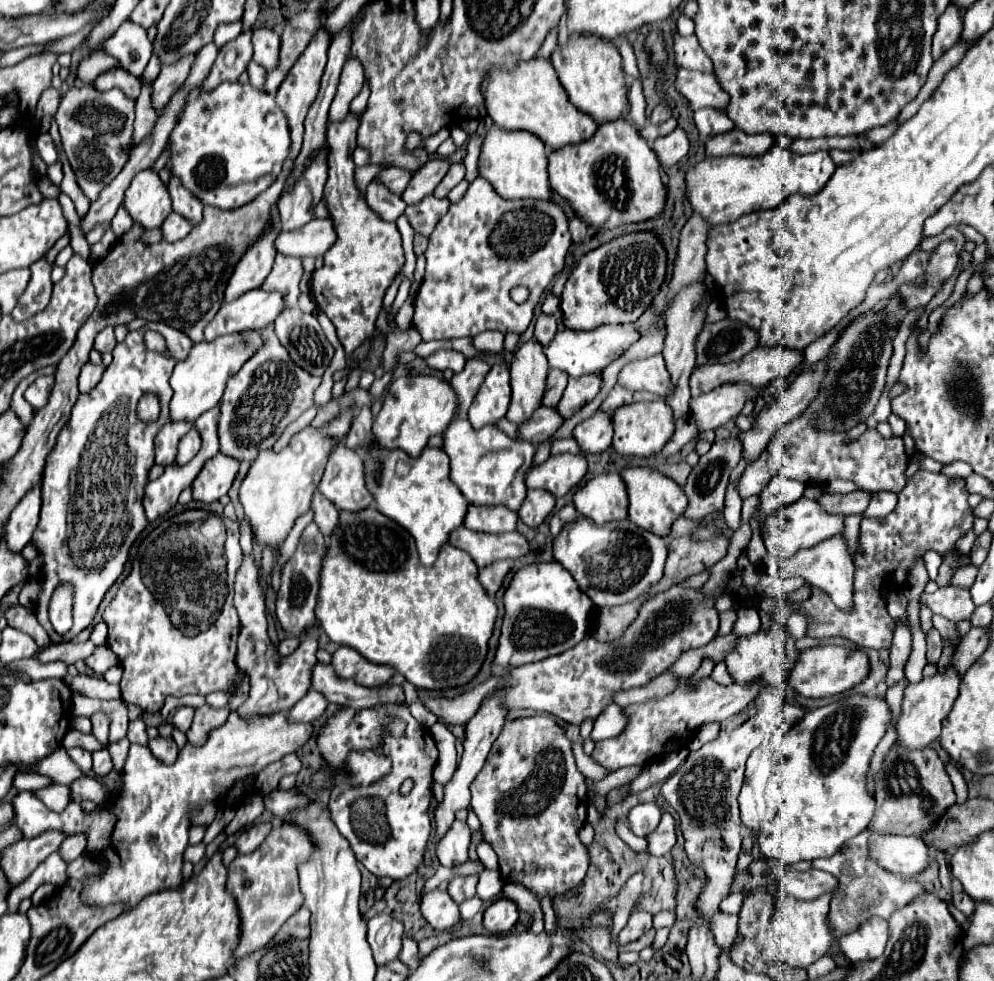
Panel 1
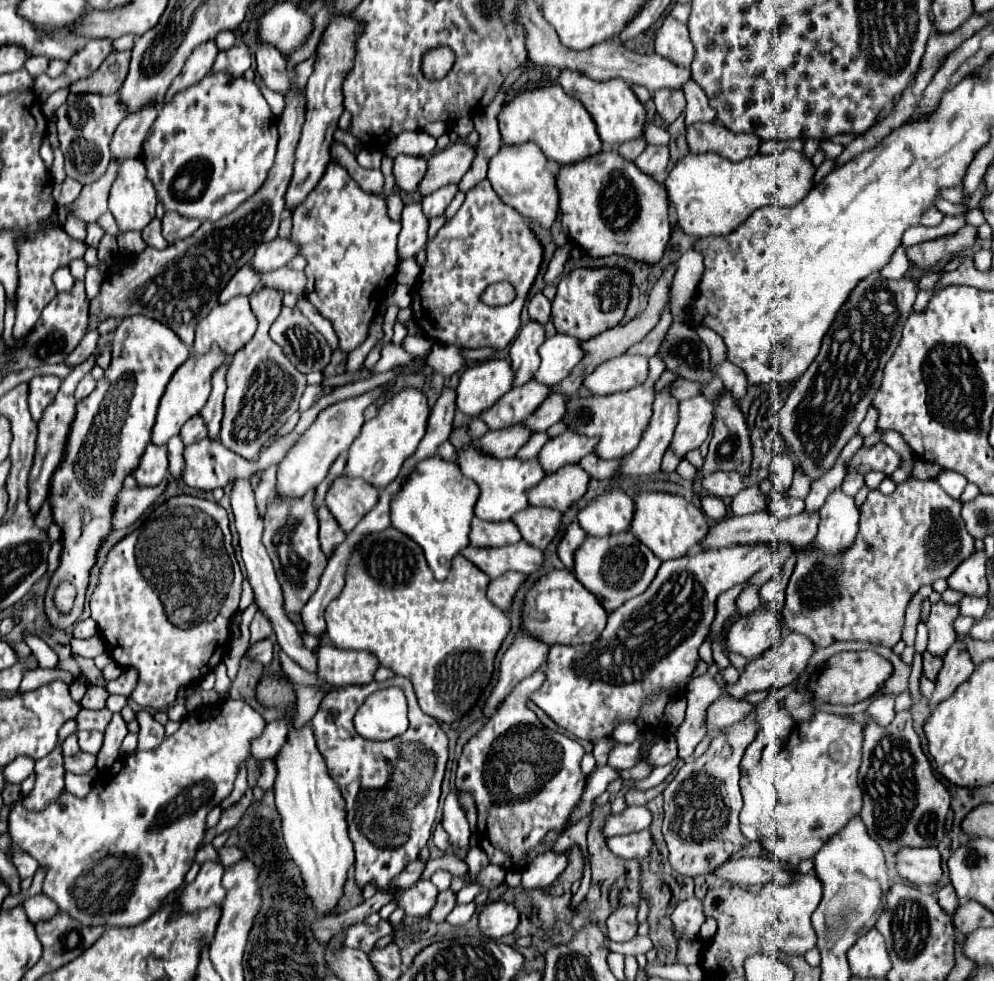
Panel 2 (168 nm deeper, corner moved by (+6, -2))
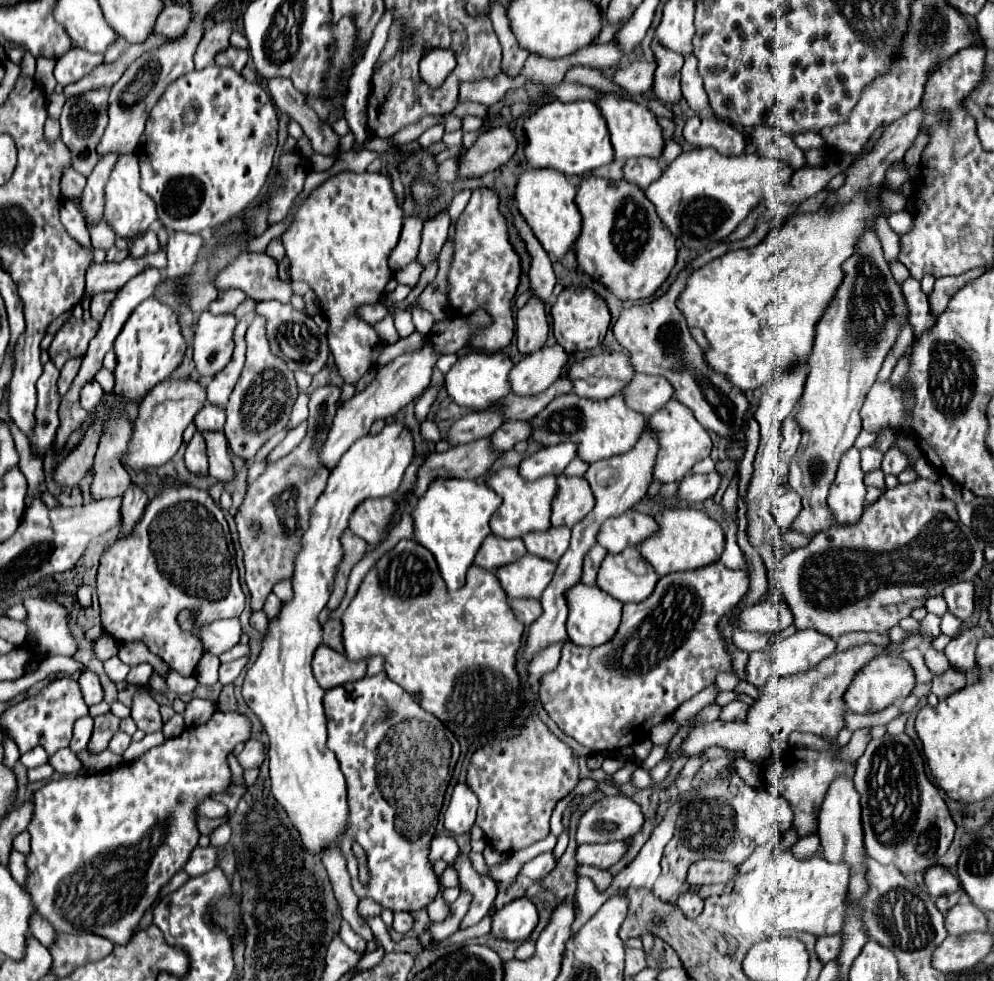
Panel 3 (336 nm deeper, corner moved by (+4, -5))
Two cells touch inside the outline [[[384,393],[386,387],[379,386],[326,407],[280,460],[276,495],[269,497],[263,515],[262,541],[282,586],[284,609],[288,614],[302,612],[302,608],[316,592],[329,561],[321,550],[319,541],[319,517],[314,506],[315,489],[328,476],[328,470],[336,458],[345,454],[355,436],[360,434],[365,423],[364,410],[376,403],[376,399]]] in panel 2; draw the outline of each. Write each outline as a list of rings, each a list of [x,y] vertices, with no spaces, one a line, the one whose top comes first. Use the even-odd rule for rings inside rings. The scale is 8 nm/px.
[[[379,386],[356,397],[337,401],[320,411],[314,423],[306,429],[298,442],[294,443],[287,451],[287,455],[280,460],[275,494],[280,498],[295,499],[302,498],[302,495],[310,490],[315,490],[328,476],[328,470],[336,458],[345,454],[347,448],[354,442],[355,436],[360,434],[365,423],[364,410],[376,403],[376,399],[384,393],[386,393],[386,387]]]
[[[310,490],[302,498],[280,498],[280,496],[269,497],[266,504],[266,512],[263,515],[263,537],[262,541],[267,549],[268,556],[272,560],[278,581],[282,586],[284,609],[290,613],[301,613],[310,597],[316,592],[322,573],[326,568],[329,558],[321,550],[319,541],[319,517],[314,506],[316,491]]]

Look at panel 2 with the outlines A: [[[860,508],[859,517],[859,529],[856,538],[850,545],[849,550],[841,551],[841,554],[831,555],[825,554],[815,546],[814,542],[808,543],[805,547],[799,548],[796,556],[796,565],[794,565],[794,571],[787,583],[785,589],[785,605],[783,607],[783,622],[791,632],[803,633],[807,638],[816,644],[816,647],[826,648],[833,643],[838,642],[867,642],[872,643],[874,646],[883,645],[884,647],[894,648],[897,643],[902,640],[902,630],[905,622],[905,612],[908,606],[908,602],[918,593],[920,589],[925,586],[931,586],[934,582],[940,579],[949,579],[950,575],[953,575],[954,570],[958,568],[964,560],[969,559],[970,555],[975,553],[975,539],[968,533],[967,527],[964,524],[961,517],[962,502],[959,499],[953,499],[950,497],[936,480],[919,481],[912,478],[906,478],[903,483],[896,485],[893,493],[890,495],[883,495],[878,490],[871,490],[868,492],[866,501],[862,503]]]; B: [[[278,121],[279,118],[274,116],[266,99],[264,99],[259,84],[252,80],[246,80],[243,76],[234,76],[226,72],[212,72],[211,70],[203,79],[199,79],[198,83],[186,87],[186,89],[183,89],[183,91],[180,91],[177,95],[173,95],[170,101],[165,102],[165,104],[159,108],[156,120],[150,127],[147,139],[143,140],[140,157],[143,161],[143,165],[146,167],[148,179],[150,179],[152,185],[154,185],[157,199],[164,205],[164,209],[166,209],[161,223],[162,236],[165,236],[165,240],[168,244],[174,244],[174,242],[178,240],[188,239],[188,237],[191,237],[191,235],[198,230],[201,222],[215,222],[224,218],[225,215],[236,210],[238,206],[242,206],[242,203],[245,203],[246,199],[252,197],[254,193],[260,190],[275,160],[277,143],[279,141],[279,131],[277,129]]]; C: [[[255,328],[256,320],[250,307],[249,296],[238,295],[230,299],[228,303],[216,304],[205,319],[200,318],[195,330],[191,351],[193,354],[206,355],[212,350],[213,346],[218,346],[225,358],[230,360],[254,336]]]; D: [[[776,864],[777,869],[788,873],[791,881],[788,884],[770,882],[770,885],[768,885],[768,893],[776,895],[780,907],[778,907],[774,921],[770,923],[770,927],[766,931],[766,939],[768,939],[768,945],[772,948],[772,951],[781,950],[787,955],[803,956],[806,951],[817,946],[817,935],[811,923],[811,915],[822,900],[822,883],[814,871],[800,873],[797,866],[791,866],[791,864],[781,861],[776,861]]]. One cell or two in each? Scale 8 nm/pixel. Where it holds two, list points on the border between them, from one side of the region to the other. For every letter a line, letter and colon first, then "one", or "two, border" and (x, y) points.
A: one
B: two, border (166, 212), (177, 212), (182, 216), (198, 218), (201, 221)
C: one
D: one

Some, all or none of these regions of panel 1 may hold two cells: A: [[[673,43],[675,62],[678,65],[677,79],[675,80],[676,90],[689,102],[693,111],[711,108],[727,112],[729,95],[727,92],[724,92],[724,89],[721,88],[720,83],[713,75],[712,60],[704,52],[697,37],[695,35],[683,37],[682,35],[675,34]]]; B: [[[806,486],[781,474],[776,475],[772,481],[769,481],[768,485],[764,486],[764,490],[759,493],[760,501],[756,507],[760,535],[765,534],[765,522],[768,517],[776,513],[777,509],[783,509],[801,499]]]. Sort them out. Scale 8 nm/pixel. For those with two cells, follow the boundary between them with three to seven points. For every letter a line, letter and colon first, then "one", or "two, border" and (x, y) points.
A: two, border (678, 67), (695, 70), (712, 74)
B: one

